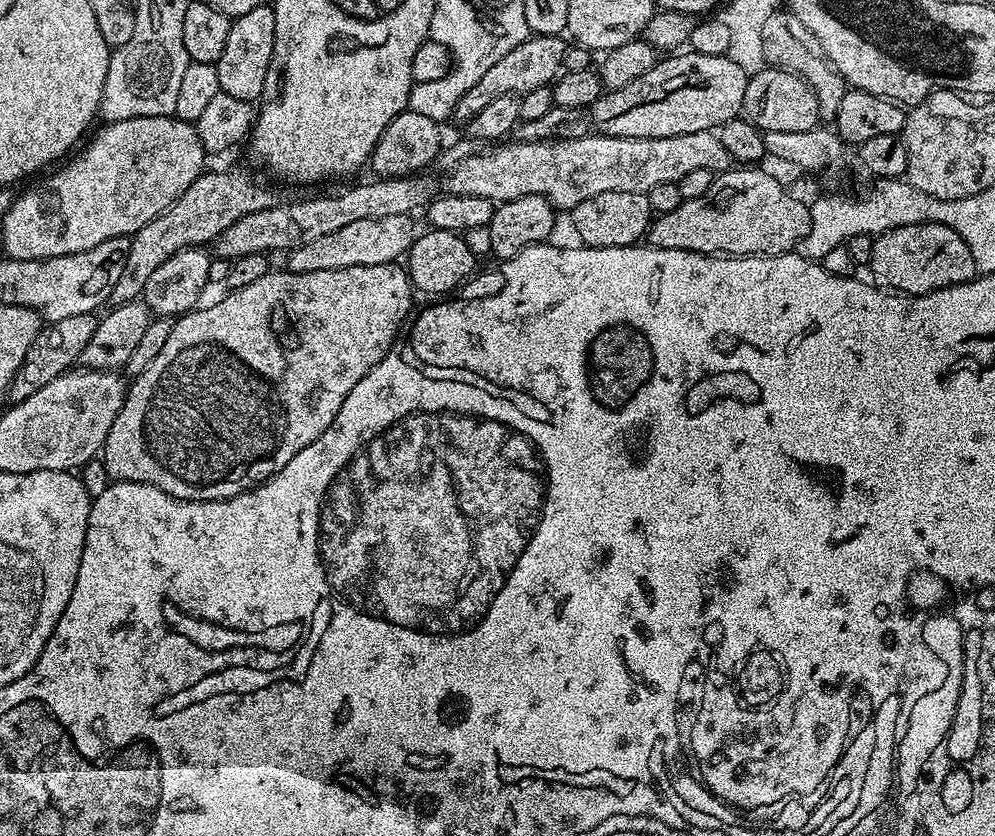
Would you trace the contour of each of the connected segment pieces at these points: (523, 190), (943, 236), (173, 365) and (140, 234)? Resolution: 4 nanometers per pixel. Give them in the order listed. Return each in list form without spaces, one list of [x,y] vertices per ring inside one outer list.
[[[715,131],[710,132],[699,132],[698,134],[682,134],[681,136],[671,136],[670,138],[618,138],[617,136],[601,136],[599,134],[589,134],[587,136],[572,136],[568,140],[562,140],[559,138],[553,138],[551,140],[521,140],[519,138],[513,139],[513,144],[508,144],[510,142],[500,142],[495,146],[488,146],[485,152],[480,152],[480,150],[473,151],[471,156],[467,156],[461,164],[456,164],[450,169],[447,169],[443,173],[444,176],[444,188],[443,191],[447,193],[449,196],[457,196],[458,194],[474,194],[478,198],[486,198],[487,200],[491,200],[493,202],[503,202],[506,200],[517,200],[518,198],[522,198],[523,196],[544,196],[547,198],[552,207],[557,210],[571,210],[578,206],[578,202],[586,202],[586,198],[594,198],[594,194],[606,194],[610,190],[630,190],[631,192],[648,192],[654,186],[658,186],[658,182],[679,182],[681,178],[683,178],[686,174],[690,174],[690,170],[710,170],[714,174],[719,174],[722,172],[727,172],[729,168],[733,167],[734,161],[730,158],[730,154],[726,154],[726,146],[722,146],[722,142],[720,141],[719,135]]]
[[[911,224],[881,232],[873,242],[871,270],[871,283],[910,296],[921,296],[946,286],[965,284],[978,275],[970,246],[966,246],[957,232],[945,224]]]
[[[393,262],[378,266],[346,266],[342,270],[269,270],[262,278],[250,282],[250,286],[233,288],[227,294],[229,296],[213,304],[205,303],[179,317],[158,356],[150,362],[144,373],[131,381],[122,410],[118,418],[114,418],[114,426],[110,426],[110,434],[102,449],[105,469],[113,481],[129,480],[158,486],[158,490],[179,500],[225,500],[247,492],[257,484],[266,483],[273,474],[282,470],[282,466],[286,466],[286,462],[290,462],[290,458],[294,458],[294,454],[306,450],[310,442],[317,440],[327,430],[338,410],[342,410],[346,394],[350,394],[350,390],[354,390],[354,386],[358,386],[358,382],[362,382],[362,378],[366,378],[366,374],[370,374],[370,370],[374,370],[374,366],[386,358],[413,311],[414,289],[407,271],[399,263]]]
[[[228,168],[225,172],[205,171],[167,210],[131,237],[132,249],[126,258],[126,266],[122,266],[122,274],[110,289],[111,303],[128,304],[137,299],[143,293],[146,282],[150,282],[150,274],[154,274],[166,258],[178,254],[178,250],[183,248],[211,245],[222,230],[234,226],[234,222],[248,214],[273,207],[277,200],[271,186],[256,172],[247,172],[244,168]]]

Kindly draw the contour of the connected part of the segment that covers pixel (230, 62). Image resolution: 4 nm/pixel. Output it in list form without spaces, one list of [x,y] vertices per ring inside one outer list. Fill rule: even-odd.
[[[258,6],[258,10],[250,10],[250,14],[235,17],[230,38],[226,38],[226,50],[222,50],[222,58],[215,63],[220,91],[251,102],[259,101],[273,54],[274,7]]]

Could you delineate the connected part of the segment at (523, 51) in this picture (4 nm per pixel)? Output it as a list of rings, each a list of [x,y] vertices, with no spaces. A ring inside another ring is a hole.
[[[529,35],[528,39],[523,40],[518,46],[514,46],[514,50],[510,50],[510,54],[506,54],[506,58],[494,62],[494,66],[490,66],[490,70],[486,70],[486,74],[482,74],[482,79],[475,86],[470,86],[470,90],[466,90],[466,94],[462,94],[462,98],[458,98],[451,119],[469,122],[484,106],[494,102],[496,98],[502,98],[503,95],[523,94],[536,87],[551,85],[561,71],[564,62],[566,44],[565,41],[562,41],[560,36]]]

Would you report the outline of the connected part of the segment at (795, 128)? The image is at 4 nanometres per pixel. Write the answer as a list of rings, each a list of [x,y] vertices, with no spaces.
[[[764,66],[761,69],[749,75],[746,86],[743,115],[750,123],[763,133],[782,131],[787,134],[810,131],[821,123],[818,98],[806,81],[781,68]]]

